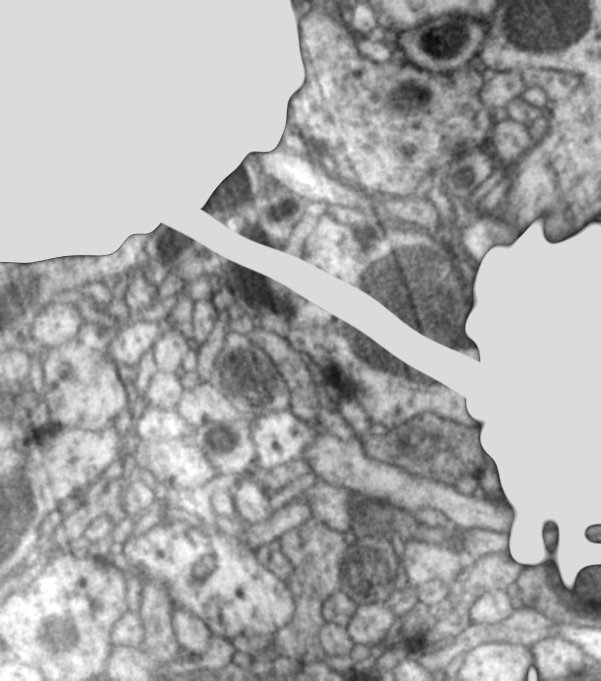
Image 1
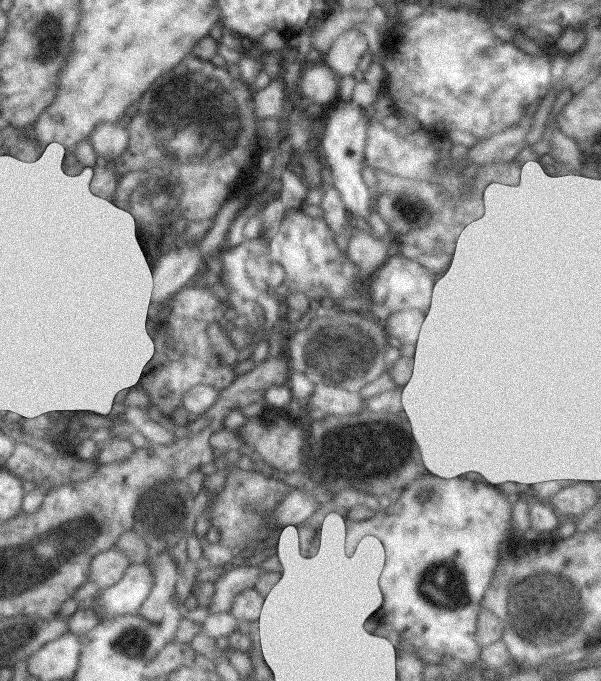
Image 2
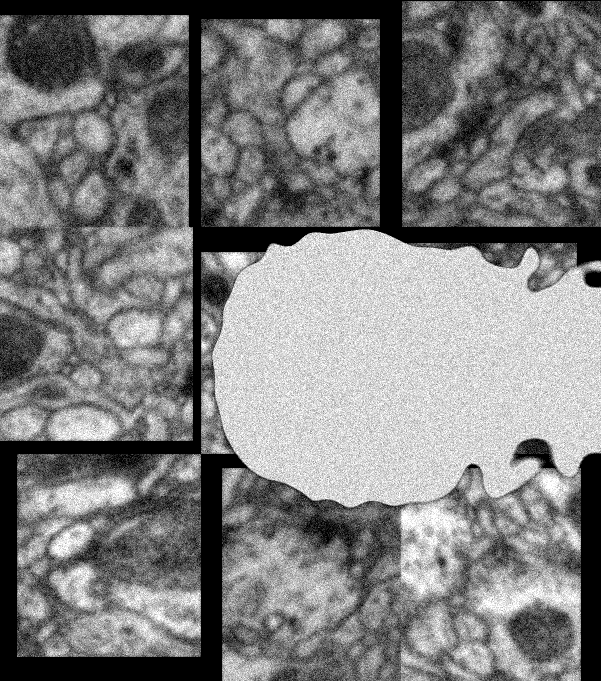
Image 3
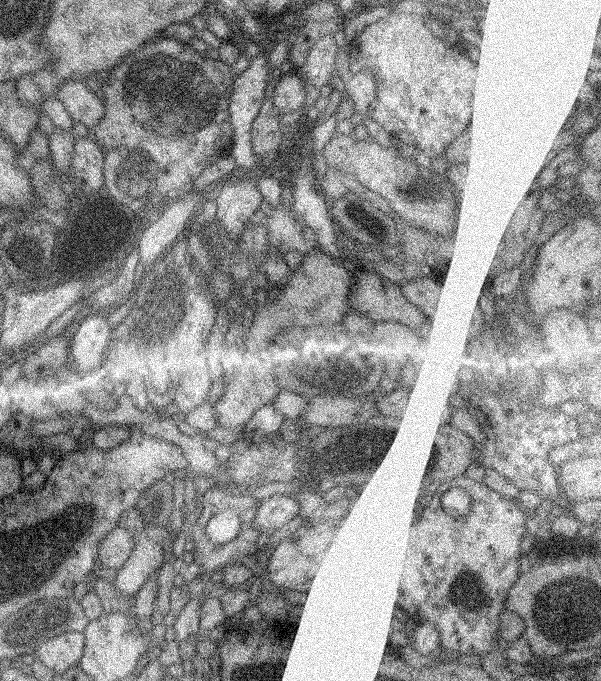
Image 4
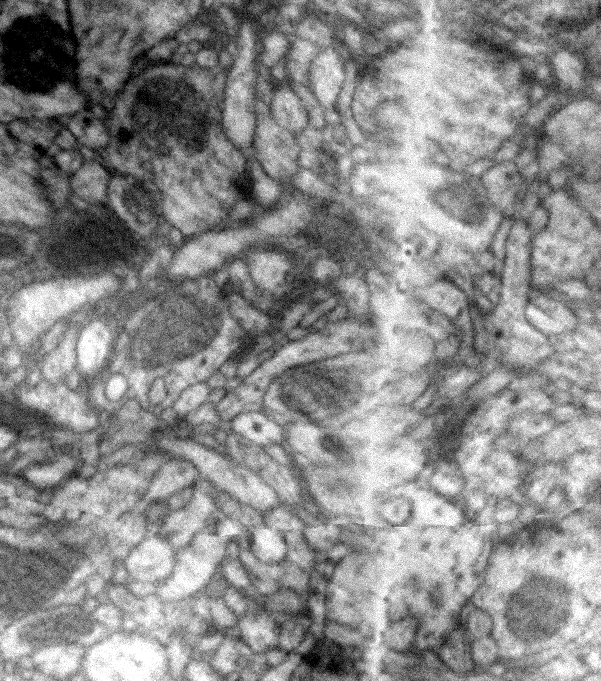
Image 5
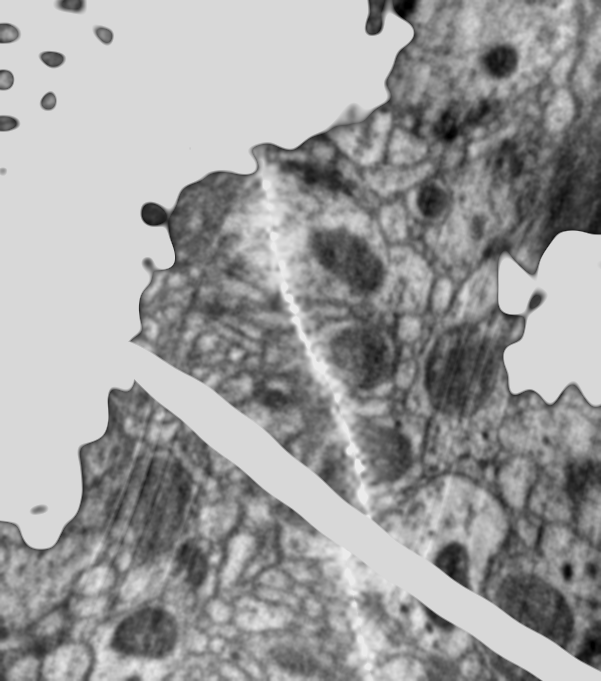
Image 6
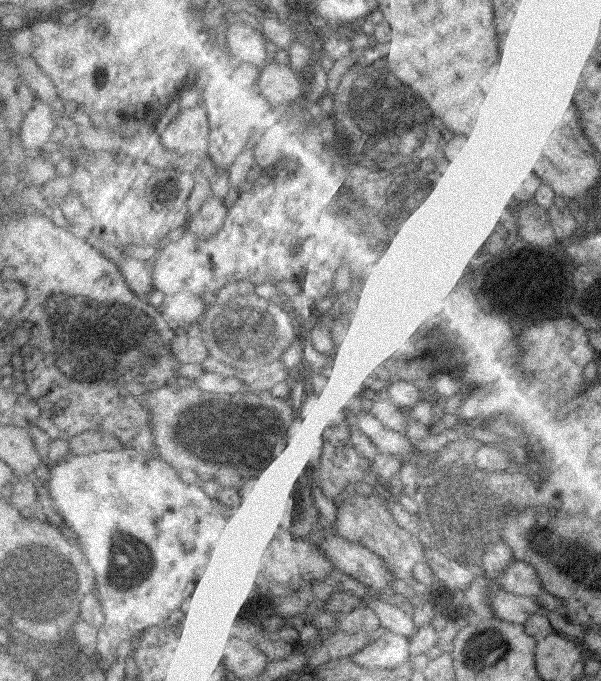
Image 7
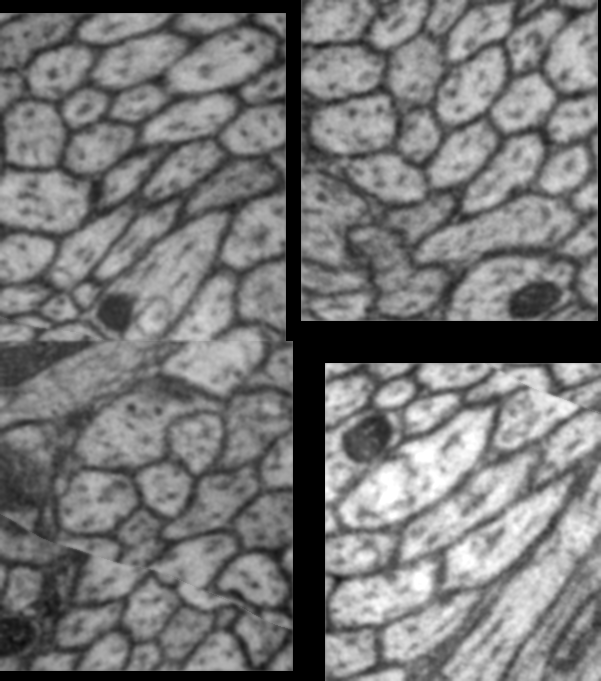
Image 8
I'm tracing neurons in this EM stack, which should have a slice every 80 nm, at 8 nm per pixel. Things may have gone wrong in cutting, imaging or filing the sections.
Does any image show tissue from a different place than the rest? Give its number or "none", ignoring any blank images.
8

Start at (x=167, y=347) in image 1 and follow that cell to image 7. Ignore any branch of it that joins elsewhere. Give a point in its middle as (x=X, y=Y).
(x=186, y=308)

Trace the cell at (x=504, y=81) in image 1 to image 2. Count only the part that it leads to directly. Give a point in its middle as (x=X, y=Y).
(x=108, y=141)

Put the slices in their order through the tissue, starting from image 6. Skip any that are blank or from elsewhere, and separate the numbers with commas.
6, 7, 2, 4, 5, 3, 1

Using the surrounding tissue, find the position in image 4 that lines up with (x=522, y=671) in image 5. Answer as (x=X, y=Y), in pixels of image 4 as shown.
(x=553, y=671)

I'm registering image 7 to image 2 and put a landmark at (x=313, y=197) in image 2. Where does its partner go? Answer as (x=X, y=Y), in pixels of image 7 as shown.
(x=258, y=174)

